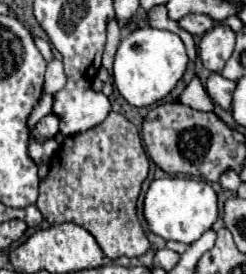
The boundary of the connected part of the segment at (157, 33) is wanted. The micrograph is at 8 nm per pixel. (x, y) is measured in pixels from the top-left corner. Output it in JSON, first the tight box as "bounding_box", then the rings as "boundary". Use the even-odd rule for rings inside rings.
{"bounding_box":[112,25,188,107],"boundary":[[[144,25],[134,33],[128,33],[122,37],[114,57],[112,77],[114,77],[116,89],[130,105],[148,107],[164,99],[176,87],[176,83],[182,79],[186,71],[186,65],[188,65],[188,55],[178,35]]]}

